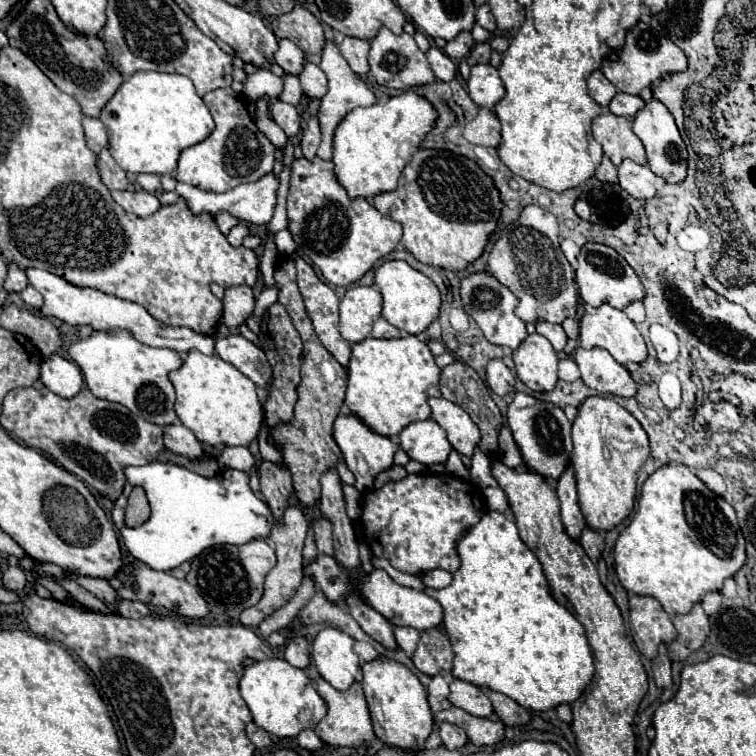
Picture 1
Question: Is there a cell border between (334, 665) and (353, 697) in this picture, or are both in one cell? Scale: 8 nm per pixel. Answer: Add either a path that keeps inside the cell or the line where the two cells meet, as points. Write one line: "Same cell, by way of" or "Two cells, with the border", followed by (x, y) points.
Two cells, with the border (319, 677), (324, 678), (336, 690), (341, 691), (348, 690), (354, 682), (360, 681)

